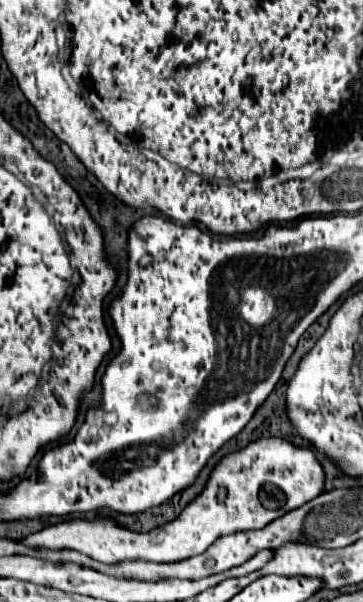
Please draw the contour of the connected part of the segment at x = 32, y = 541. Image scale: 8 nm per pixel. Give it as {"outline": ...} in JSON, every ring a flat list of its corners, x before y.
{"outline":[[259,439,247,445,247,449,227,455,211,473,211,479,203,493,193,499,183,513,163,527,151,533,133,533,117,527,109,519,71,519,33,533,19,543,31,549,79,551,99,563,115,565,123,561,147,561,147,563,177,563,193,555,201,555,219,537,239,531,263,529,271,521,301,507,323,491,323,467,315,459,313,451,299,449,285,439]]}

